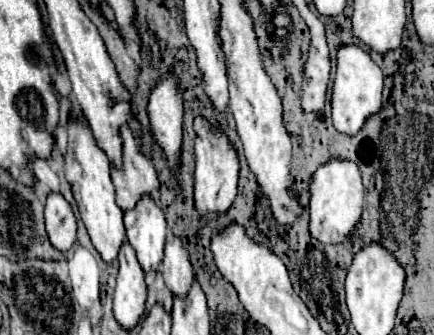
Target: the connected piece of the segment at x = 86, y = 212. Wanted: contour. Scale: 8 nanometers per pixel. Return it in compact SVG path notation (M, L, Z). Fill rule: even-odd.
M70 118L66 122L66 128L68 128L68 154L64 158L66 180L72 186L72 194L76 198L80 218L86 224L86 230L90 234L94 248L98 250L98 254L106 264L114 264L118 258L118 250L122 248L122 242L126 242L126 230L122 220L124 212L118 208L114 200L116 190L110 178L110 162L106 154L96 146L92 132L78 118Z

